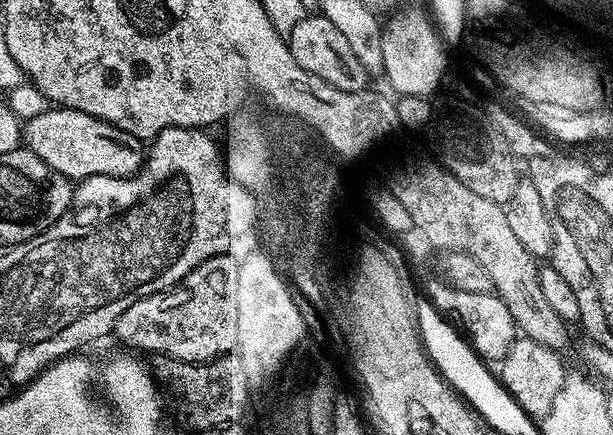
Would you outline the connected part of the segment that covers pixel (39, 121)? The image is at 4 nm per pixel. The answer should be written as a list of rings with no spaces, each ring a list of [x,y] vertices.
[[[48,107],[44,113],[25,120],[22,127],[25,147],[64,177],[130,177],[142,168],[142,149],[136,146],[139,144],[121,139],[112,126],[77,109]]]

